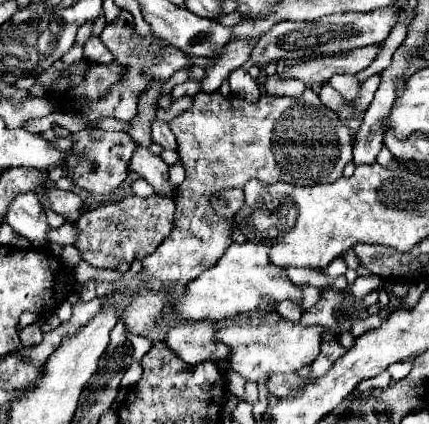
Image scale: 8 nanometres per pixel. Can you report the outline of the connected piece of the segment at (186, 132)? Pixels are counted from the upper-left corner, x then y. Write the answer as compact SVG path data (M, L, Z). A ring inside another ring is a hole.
M306 89L300 97L262 95L256 105L236 95L222 95L220 91L196 93L194 105L174 117L170 127L178 139L178 155L184 163L186 179L180 185L182 195L176 201L174 229L160 247L142 261L146 285L136 291L132 303L124 309L128 335L146 335L152 331L170 301L172 285L188 285L204 267L212 267L230 245L230 233L236 227L234 221L218 217L210 207L210 197L218 189L242 187L250 179L296 185L334 183L352 161L352 137L348 127L312 89ZM274 145L280 155L272 153Z

